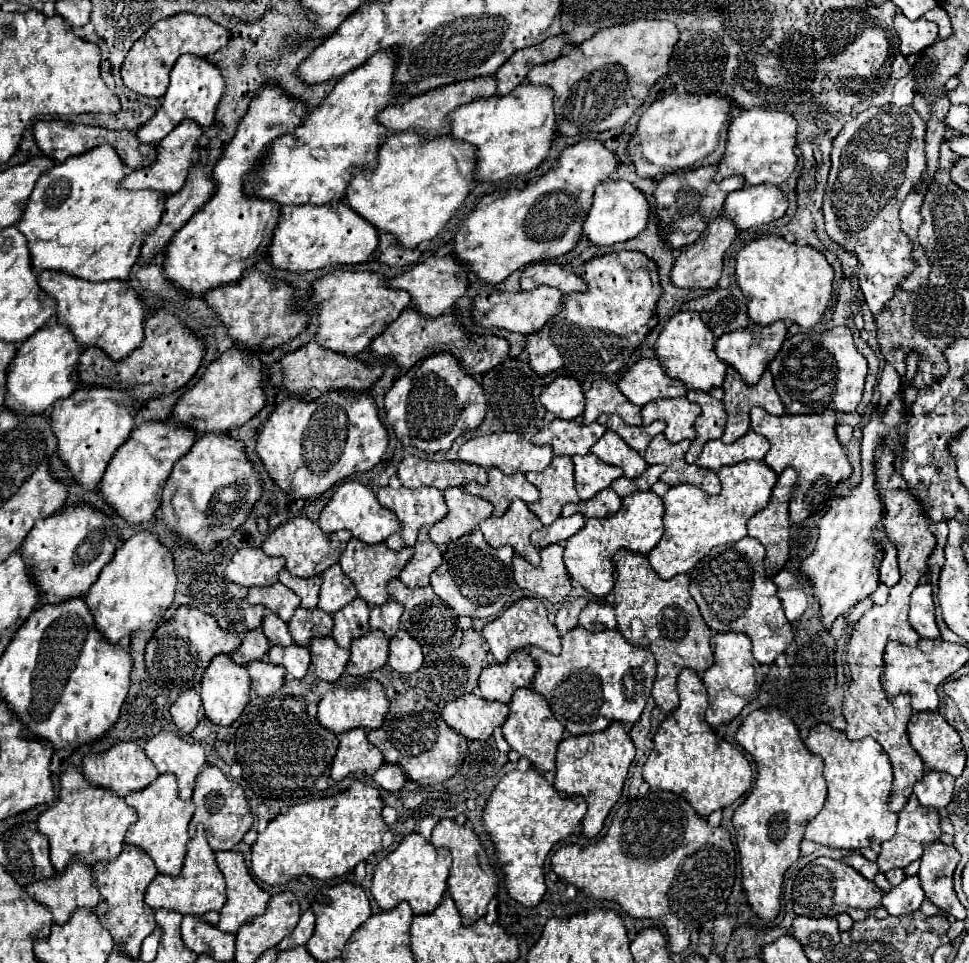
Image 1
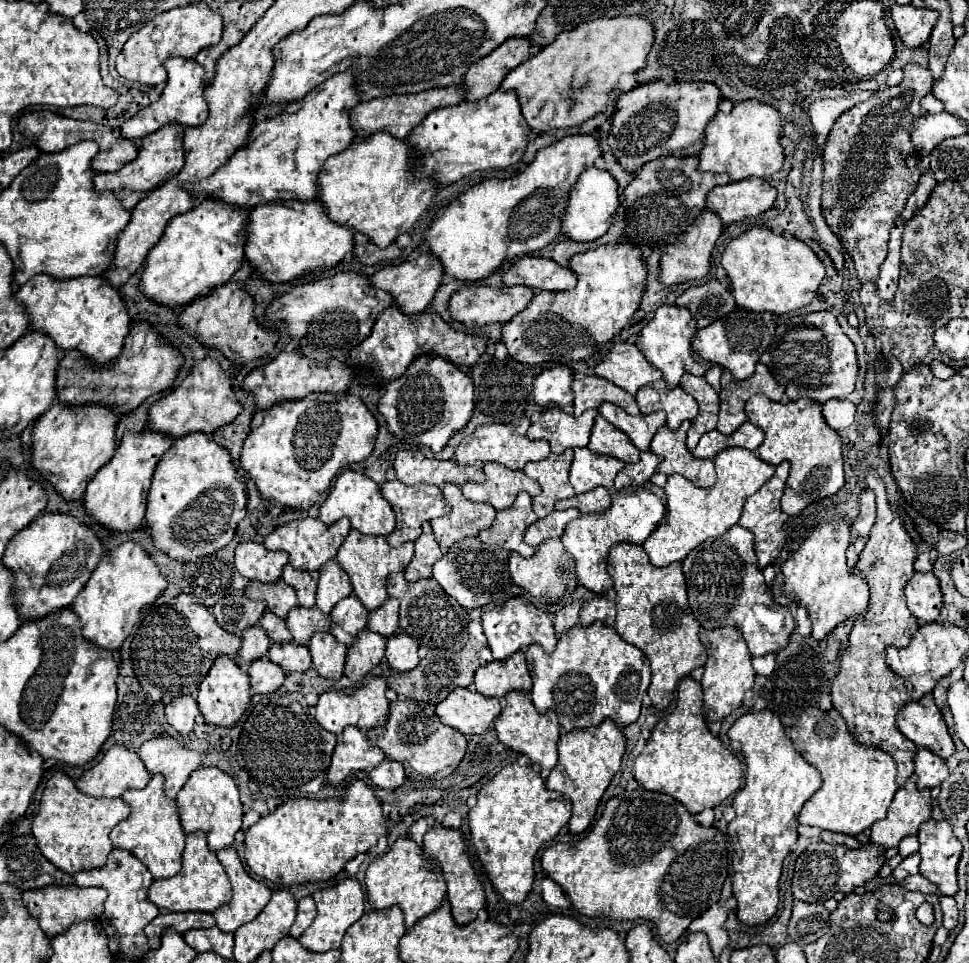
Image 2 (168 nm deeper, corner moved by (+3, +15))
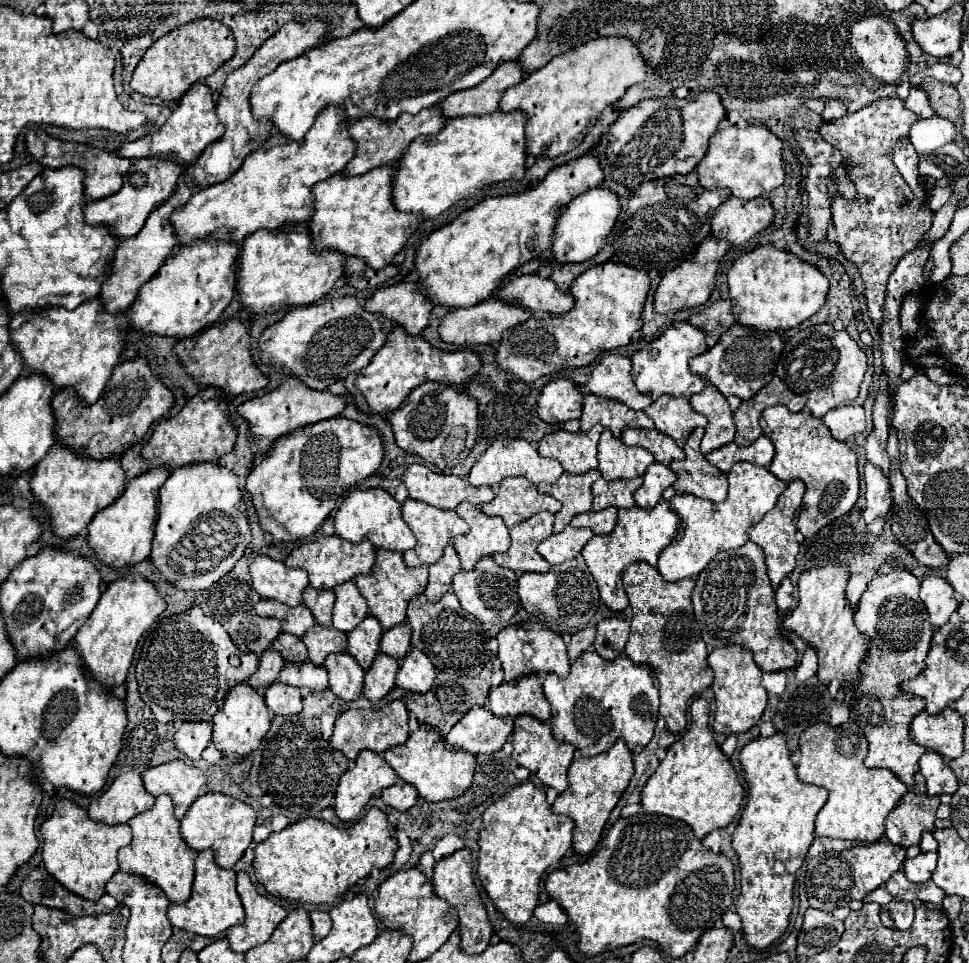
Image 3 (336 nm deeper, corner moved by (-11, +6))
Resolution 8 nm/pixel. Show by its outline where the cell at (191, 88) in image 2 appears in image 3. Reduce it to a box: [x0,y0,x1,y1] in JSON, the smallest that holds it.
[119,83,223,165]

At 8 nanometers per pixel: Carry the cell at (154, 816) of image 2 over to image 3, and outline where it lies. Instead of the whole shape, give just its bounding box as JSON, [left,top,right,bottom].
[119,795,197,903]

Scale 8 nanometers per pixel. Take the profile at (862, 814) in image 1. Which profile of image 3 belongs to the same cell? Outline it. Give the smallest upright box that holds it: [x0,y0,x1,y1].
[797,723,907,843]

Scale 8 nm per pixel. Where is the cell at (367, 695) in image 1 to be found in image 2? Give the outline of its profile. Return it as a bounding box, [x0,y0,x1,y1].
[315,676,389,734]

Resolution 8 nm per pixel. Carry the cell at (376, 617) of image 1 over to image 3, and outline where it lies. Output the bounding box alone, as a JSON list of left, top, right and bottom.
[381,621,411,659]

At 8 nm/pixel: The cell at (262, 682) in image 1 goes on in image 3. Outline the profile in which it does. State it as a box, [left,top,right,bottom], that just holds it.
[265,681,301,715]

